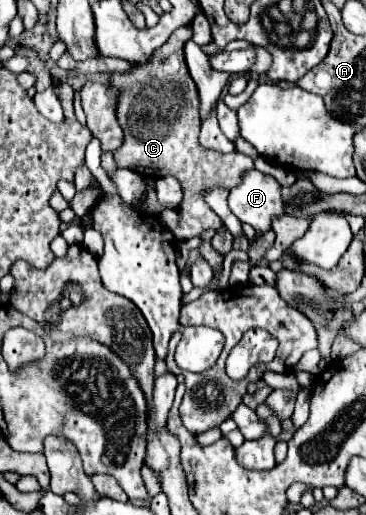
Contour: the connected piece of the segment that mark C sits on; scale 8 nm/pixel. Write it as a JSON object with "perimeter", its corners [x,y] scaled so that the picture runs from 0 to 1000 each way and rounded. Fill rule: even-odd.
{"perimeter":[[[505,49],[462,72],[462,80],[434,91],[402,126],[363,130],[352,142],[303,146],[292,165],[325,177],[320,192],[320,235],[342,258],[336,282],[309,297],[325,324],[363,328],[391,344],[445,344],[473,340],[500,363],[500,390],[489,398],[489,437],[473,449],[484,464],[544,460],[566,445],[609,441],[598,417],[555,390],[555,379],[587,359],[615,363],[620,371],[648,359],[675,328],[691,328],[691,309],[708,297],[664,270],[642,270],[642,289],[626,301],[560,293],[544,282],[544,210],[538,169],[516,150],[505,122],[467,122],[467,107],[500,107],[505,80],[522,76],[522,52]]]}

